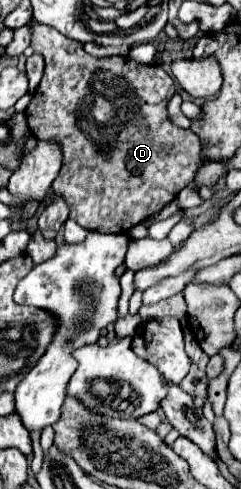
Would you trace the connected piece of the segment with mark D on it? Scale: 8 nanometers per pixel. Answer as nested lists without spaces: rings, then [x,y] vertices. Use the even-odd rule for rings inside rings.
[[[35,20],[29,22],[31,26],[31,46],[37,54],[41,54],[45,58],[45,74],[41,78],[41,84],[37,88],[37,94],[33,96],[25,118],[29,124],[29,130],[35,138],[39,140],[55,140],[61,144],[63,148],[63,168],[59,172],[59,176],[53,182],[53,192],[61,194],[67,204],[71,204],[71,220],[75,220],[79,226],[87,228],[87,230],[97,230],[101,234],[119,234],[125,230],[131,230],[133,226],[145,222],[147,218],[151,218],[155,212],[159,212],[161,208],[165,208],[171,200],[177,198],[177,194],[189,184],[193,182],[197,170],[203,166],[203,156],[201,156],[201,140],[195,132],[191,130],[183,130],[179,126],[175,126],[167,114],[167,104],[175,94],[175,82],[173,78],[157,64],[137,64],[131,58],[123,58],[123,56],[105,56],[105,58],[95,58],[91,54],[87,54],[83,50],[83,46],[79,42],[67,40],[67,36],[63,36],[61,32],[55,32],[55,28],[47,28]]]

